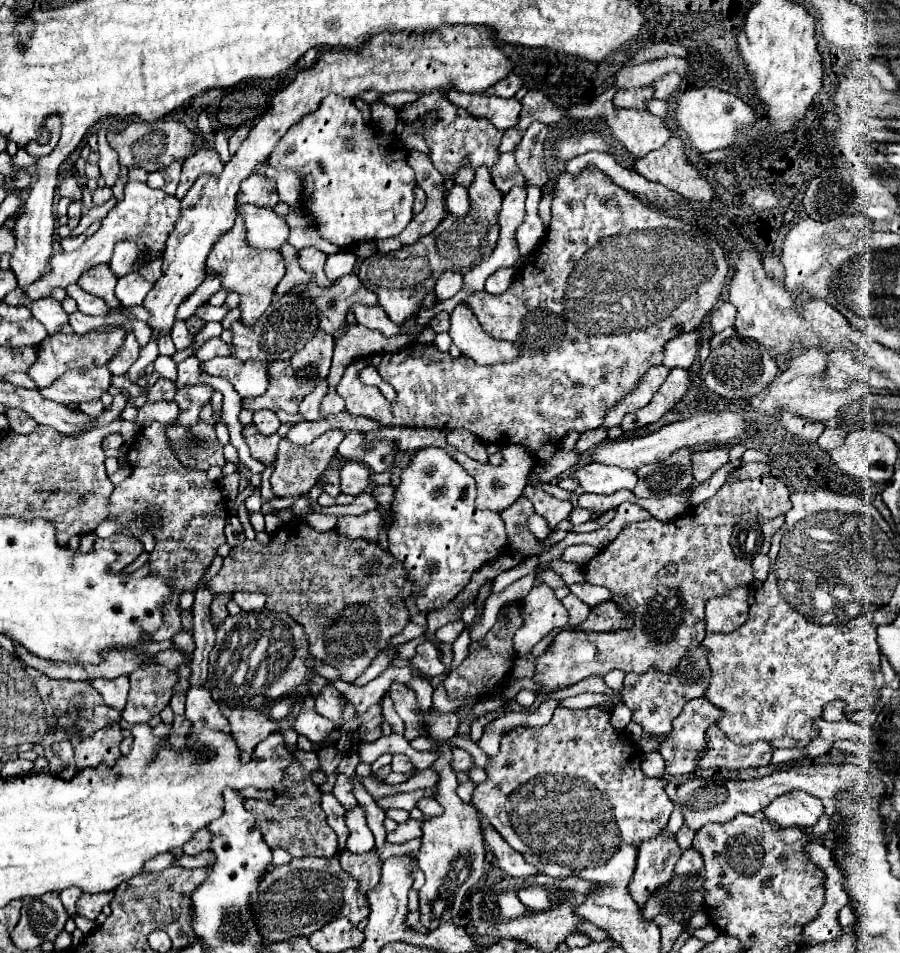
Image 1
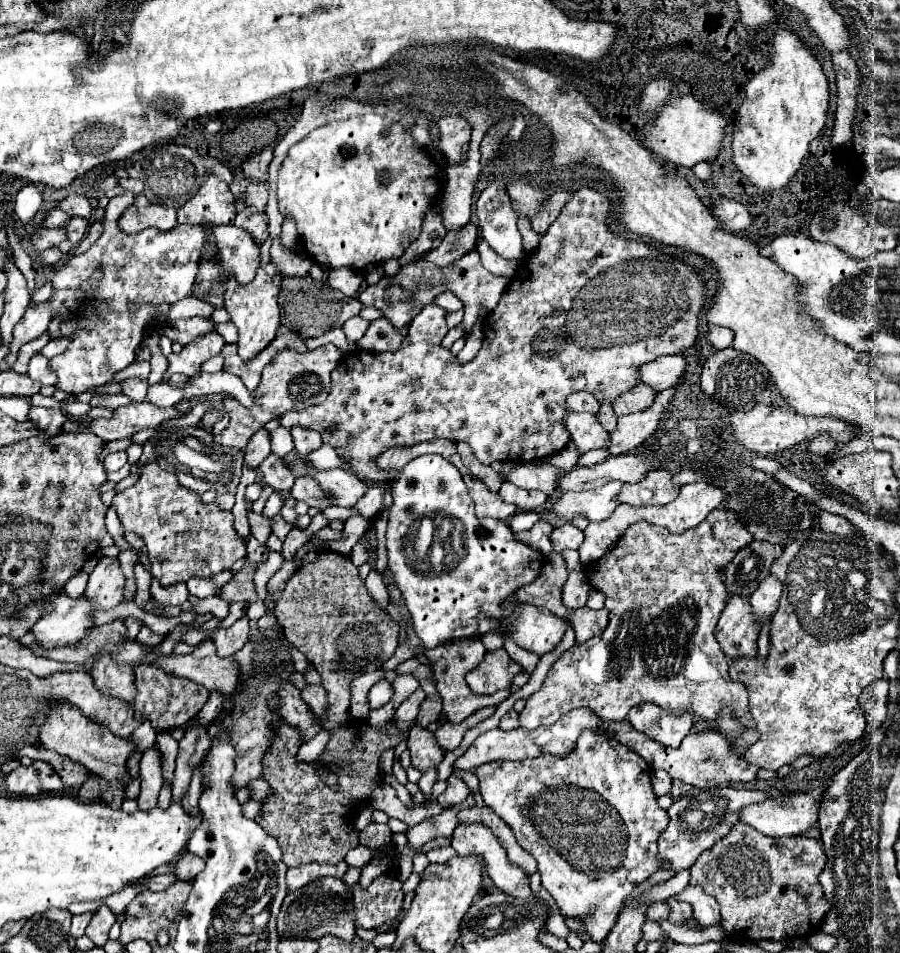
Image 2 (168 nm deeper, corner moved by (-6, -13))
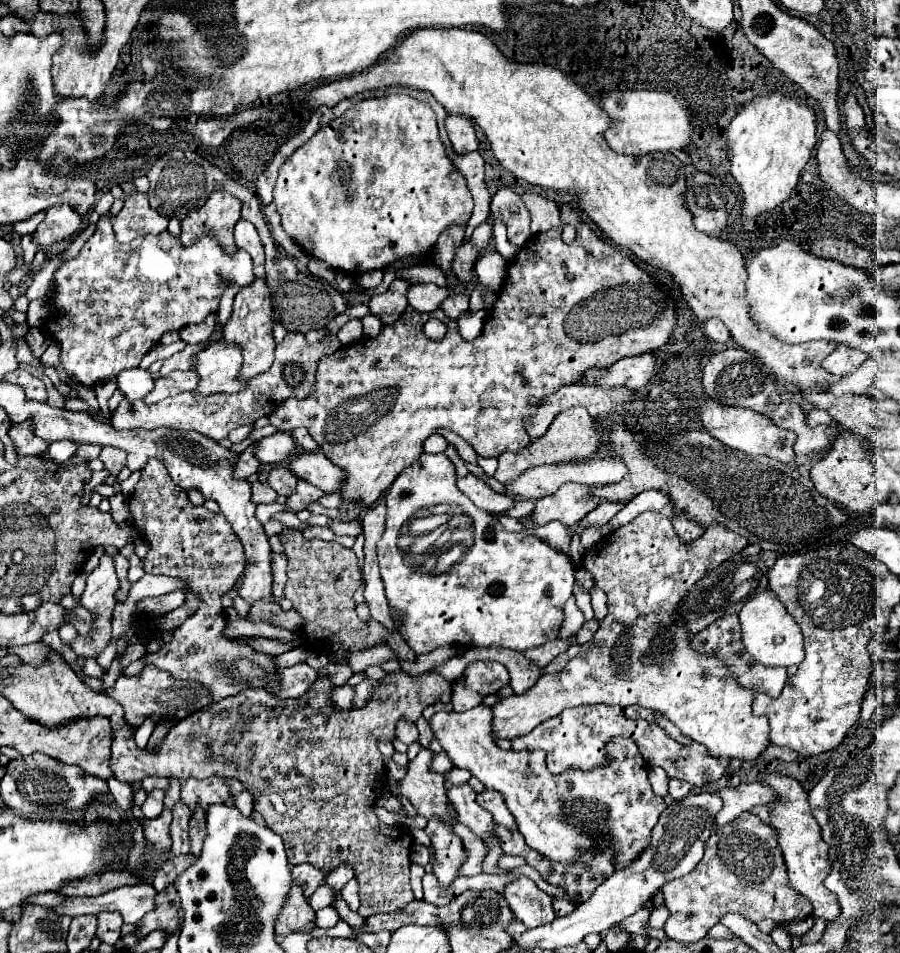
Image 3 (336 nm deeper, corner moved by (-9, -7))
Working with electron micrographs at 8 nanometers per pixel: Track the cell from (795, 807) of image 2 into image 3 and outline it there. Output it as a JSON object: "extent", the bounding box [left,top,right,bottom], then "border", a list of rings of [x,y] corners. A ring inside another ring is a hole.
{"extent":[717,783,779,825],"border":[[[745,783],[739,787],[729,787],[719,791],[723,799],[723,809],[717,813],[717,825],[727,825],[743,813],[749,813],[755,807],[769,807],[779,799],[773,793],[773,787],[763,783]]]}

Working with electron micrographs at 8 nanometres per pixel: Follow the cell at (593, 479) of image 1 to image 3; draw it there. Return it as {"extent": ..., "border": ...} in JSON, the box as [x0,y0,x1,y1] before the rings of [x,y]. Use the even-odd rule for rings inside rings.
{"extent":[533,483,601,525],"border":[[[567,483],[563,485],[555,495],[549,495],[549,497],[541,497],[535,501],[535,511],[533,511],[533,521],[537,525],[545,525],[549,521],[561,521],[565,525],[575,525],[579,523],[589,511],[593,511],[601,499],[593,499],[593,491],[597,487],[585,487],[585,485],[579,485],[579,483]]]}

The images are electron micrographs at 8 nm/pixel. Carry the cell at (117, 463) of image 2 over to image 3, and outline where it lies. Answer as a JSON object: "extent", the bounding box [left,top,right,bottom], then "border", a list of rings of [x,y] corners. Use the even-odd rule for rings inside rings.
{"extent":[99,447,127,477],"border":[[[103,447],[99,459],[105,463],[105,467],[111,471],[111,477],[117,477],[119,471],[123,469],[125,465],[125,459],[127,459],[127,453],[117,449],[117,447]]]}

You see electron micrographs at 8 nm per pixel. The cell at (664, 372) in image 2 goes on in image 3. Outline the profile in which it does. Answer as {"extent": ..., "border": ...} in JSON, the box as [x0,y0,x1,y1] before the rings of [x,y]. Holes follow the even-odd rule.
{"extent":[583,353,657,389],"border":[[[643,353],[635,357],[625,357],[609,369],[589,371],[583,383],[599,385],[599,387],[623,387],[625,385],[631,389],[641,389],[649,385],[655,373],[657,373],[657,355]]]}

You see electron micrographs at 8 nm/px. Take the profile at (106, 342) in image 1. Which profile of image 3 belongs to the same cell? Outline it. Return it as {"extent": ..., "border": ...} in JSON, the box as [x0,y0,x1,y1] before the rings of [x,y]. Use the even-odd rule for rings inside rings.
{"extent":[45,213,255,387],"border":[[[107,213],[107,215],[101,215],[101,219],[97,221],[97,231],[95,231],[95,235],[87,241],[87,245],[79,251],[79,255],[77,255],[75,259],[71,259],[71,261],[63,263],[63,265],[57,269],[57,273],[55,273],[55,285],[57,285],[55,291],[57,291],[57,293],[51,297],[51,303],[49,303],[51,313],[49,313],[49,319],[45,321],[45,329],[47,329],[49,335],[51,335],[53,339],[57,339],[59,345],[61,345],[61,365],[63,365],[63,369],[65,369],[69,375],[75,375],[75,377],[79,379],[79,383],[85,385],[85,387],[95,387],[95,385],[99,385],[99,383],[103,383],[103,381],[107,381],[107,379],[119,375],[123,369],[139,367],[143,355],[161,339],[163,333],[167,333],[167,331],[179,331],[179,329],[183,329],[183,327],[189,325],[189,323],[199,323],[199,321],[203,321],[207,315],[217,313],[217,311],[219,311],[221,295],[225,293],[225,289],[227,289],[229,285],[245,287],[245,285],[253,283],[253,279],[255,279],[255,275],[253,275],[253,259],[249,259],[249,253],[247,253],[247,251],[239,251],[239,249],[235,249],[235,253],[227,253],[227,251],[221,247],[221,243],[217,243],[217,239],[213,239],[211,235],[201,235],[201,239],[197,239],[197,243],[191,243],[189,247],[185,247],[185,245],[181,243],[181,239],[179,239],[179,237],[173,237],[169,231],[163,231],[163,233],[159,233],[159,235],[147,233],[147,235],[141,235],[141,237],[133,239],[129,245],[123,245],[123,243],[117,241],[111,221],[113,221],[113,217],[111,217],[109,213]]]}

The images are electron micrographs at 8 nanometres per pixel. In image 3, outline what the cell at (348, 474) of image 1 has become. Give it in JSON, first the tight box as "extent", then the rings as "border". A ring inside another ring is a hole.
{"extent":[289,451,345,493],"border":[[[321,451],[297,453],[291,457],[289,469],[299,477],[321,489],[323,493],[339,493],[345,485],[345,471],[333,465]]]}

